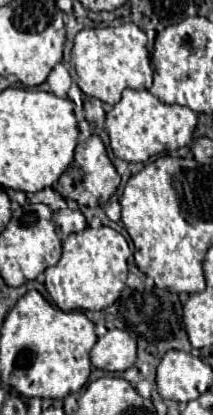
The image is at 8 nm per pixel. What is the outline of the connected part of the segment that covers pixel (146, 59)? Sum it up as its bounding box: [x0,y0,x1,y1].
[73,23,156,105]

